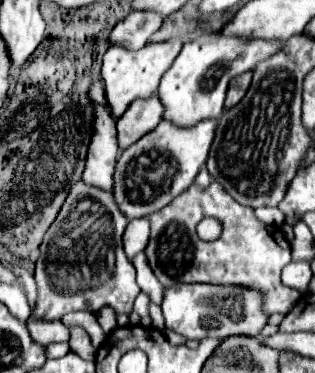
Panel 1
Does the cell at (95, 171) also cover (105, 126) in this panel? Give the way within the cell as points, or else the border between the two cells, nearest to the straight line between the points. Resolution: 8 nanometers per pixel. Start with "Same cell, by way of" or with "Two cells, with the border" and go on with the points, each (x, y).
Same cell, by way of (105, 149)

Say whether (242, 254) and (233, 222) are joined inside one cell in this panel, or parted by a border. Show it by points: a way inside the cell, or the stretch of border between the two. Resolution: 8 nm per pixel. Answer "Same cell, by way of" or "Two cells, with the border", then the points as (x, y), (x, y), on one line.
Same cell, by way of (238, 238)

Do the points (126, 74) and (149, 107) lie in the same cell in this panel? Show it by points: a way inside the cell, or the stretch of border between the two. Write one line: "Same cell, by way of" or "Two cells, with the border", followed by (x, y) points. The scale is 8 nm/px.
Two cells, with the border (116, 120), (126, 112), (134, 100), (149, 98), (152, 94), (157, 93)

